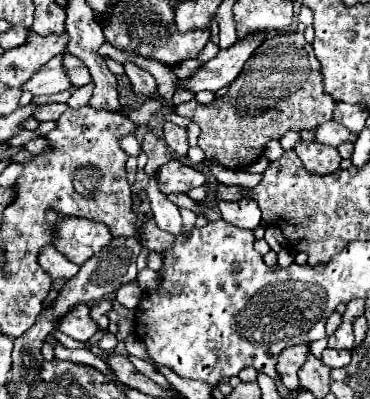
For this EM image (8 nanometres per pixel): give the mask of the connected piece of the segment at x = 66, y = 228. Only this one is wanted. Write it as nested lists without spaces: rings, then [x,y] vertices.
[[[46,210],[46,222],[52,230],[52,246],[78,266],[98,254],[112,240],[110,230],[94,220]]]

